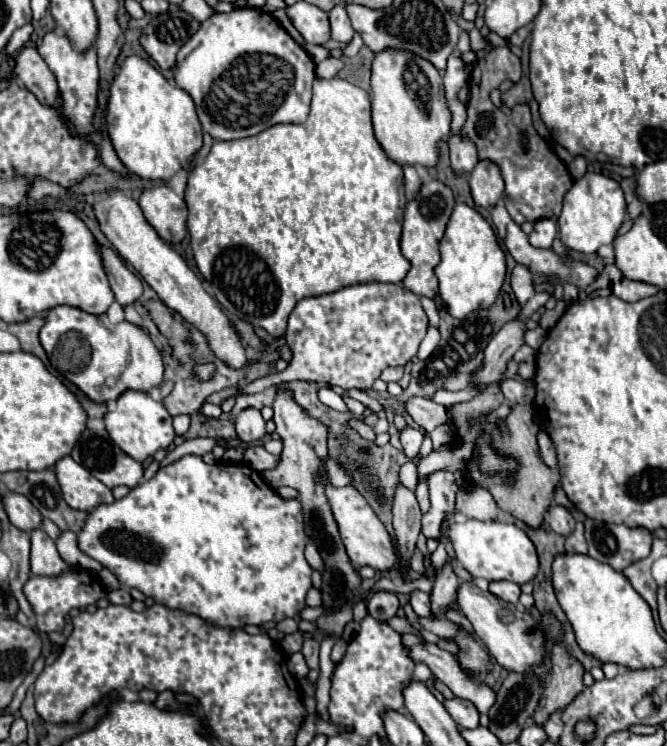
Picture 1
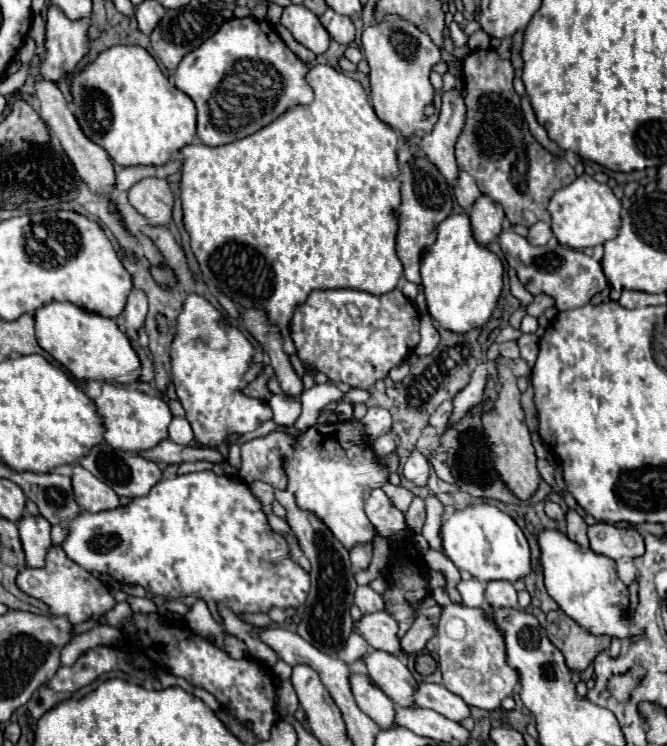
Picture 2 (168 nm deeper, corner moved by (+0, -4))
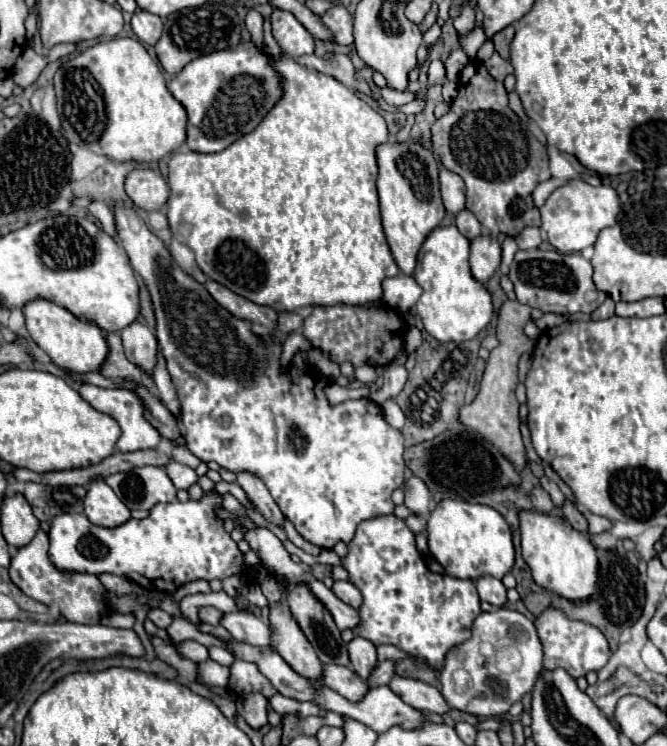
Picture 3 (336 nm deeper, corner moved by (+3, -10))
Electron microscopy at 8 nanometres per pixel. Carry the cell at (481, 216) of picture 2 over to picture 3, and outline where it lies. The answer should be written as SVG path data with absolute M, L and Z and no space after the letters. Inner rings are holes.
M483 233L471 241L469 265L475 279L479 279L481 283L487 283L487 279L493 273L497 273L499 263L501 263L501 245L495 235Z

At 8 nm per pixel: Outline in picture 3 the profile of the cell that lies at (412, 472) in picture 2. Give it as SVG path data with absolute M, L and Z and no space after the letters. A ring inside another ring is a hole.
M413 475L405 481L403 491L405 491L405 505L411 509L411 513L427 515L427 505L431 501L429 487L425 487L425 483L421 483L421 479Z

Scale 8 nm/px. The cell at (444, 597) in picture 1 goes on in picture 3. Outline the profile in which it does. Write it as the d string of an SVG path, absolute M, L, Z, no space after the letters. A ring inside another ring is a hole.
M381 661L377 667L375 667L375 671L371 673L371 677L369 677L369 687L379 687L379 685L387 685L389 683L389 679L393 679L393 675L395 675L395 667L397 667L397 663L395 661Z

